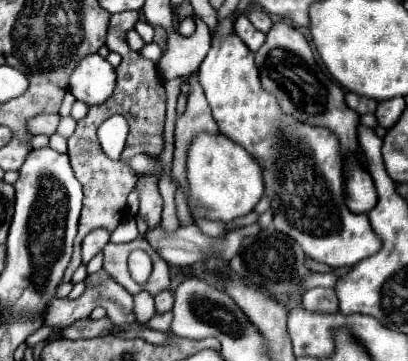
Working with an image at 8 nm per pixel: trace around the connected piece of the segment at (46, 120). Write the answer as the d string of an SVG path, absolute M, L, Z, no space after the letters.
M40 115L40 117L34 117L28 121L28 129L34 131L34 135L40 135L40 133L52 135L52 133L56 133L58 121L60 121L58 115Z

